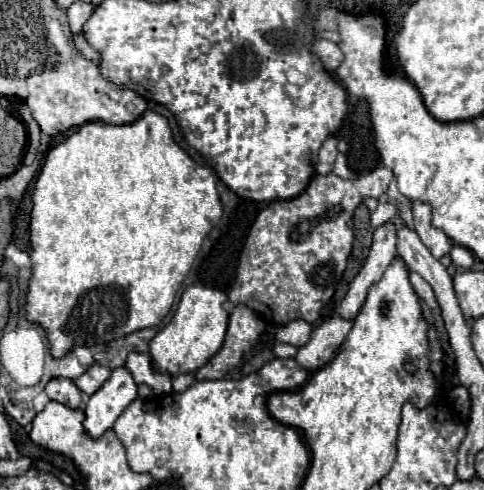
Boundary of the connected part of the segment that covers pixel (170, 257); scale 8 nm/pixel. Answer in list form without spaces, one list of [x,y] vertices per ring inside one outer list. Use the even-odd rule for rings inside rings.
[[[150,110],[124,126],[82,124],[48,152],[32,192],[32,276],[24,312],[26,320],[44,328],[54,358],[66,356],[76,346],[106,344],[164,320],[204,236],[222,216],[216,180],[212,168],[198,166],[174,142],[168,120]]]

